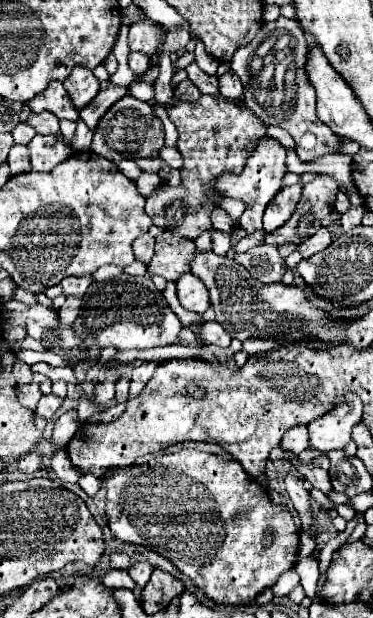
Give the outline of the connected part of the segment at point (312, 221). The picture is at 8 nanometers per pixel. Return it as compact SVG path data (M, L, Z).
M321 174L313 182L303 186L301 204L297 204L297 212L275 232L265 234L263 244L283 246L283 244L301 244L309 236L313 236L321 228L321 220L333 212L335 196L337 196L337 182Z

